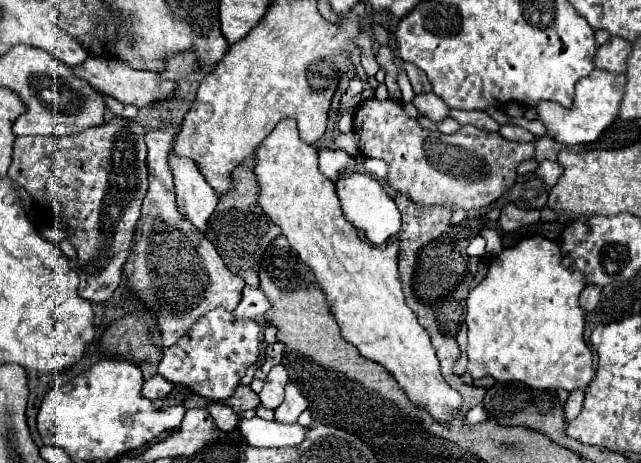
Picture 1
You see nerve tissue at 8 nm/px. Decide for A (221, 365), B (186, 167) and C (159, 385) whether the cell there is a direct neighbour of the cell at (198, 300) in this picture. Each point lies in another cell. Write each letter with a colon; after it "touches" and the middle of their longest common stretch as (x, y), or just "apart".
A: touches (195, 323)
B: touches (175, 196)
C: apart

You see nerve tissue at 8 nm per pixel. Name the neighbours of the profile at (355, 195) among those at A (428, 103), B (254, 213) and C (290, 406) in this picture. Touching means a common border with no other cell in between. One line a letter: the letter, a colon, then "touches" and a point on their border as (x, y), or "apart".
A: apart
B: apart
C: apart

